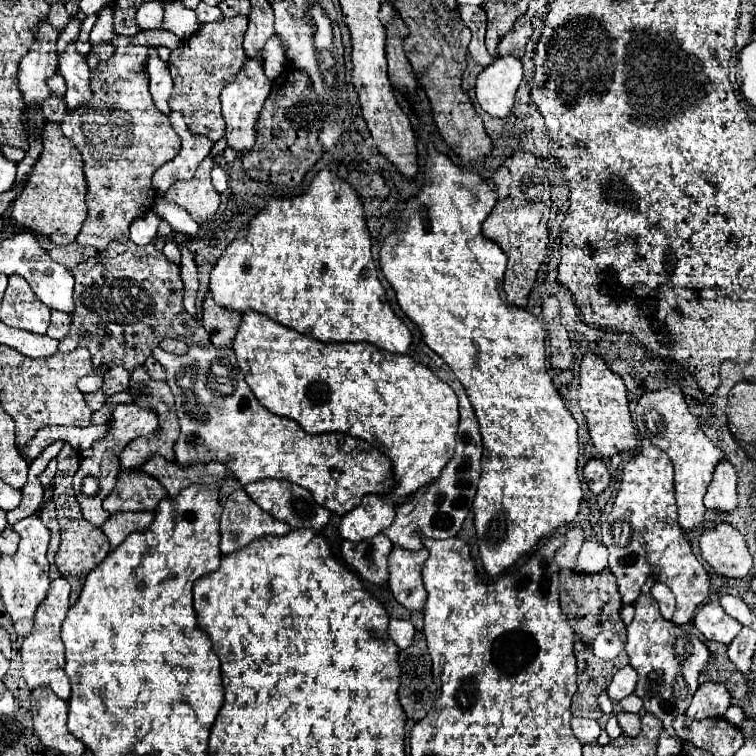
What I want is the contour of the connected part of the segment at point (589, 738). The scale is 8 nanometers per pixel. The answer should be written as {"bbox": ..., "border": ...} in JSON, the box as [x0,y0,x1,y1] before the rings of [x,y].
{"bbox":[571,717,601,743],"border":[[[573,717],[571,719],[571,729],[575,733],[575,737],[581,741],[581,743],[595,743],[597,741],[597,735],[601,731],[599,723],[593,721],[593,719],[583,719],[583,717]]]}

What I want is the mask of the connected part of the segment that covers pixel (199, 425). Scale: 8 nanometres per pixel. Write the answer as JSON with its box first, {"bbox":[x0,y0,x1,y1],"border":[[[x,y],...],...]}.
{"bbox":[153,345,393,515],"border":[[[191,345],[185,355],[177,357],[157,347],[153,351],[153,357],[165,367],[167,385],[175,395],[175,407],[181,425],[181,435],[175,443],[175,461],[179,465],[187,467],[197,463],[221,461],[237,477],[241,487],[265,477],[291,481],[309,489],[319,505],[327,507],[331,513],[337,515],[345,515],[347,511],[357,507],[359,499],[367,493],[389,493],[391,489],[389,485],[393,483],[389,471],[391,465],[383,453],[379,453],[367,441],[353,439],[351,435],[345,433],[309,435],[293,419],[283,419],[261,407],[253,391],[247,387],[241,369],[237,367],[233,349],[215,349],[215,347],[201,349],[197,345]]]}

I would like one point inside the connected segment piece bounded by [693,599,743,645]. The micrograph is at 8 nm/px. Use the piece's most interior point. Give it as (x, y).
(711, 620)

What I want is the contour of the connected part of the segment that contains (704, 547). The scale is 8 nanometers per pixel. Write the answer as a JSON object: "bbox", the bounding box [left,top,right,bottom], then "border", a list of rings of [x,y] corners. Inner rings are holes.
{"bbox":[701,523,753,577],"border":[[[719,523],[701,535],[701,555],[723,577],[747,577],[753,567],[745,537],[729,523]]]}

